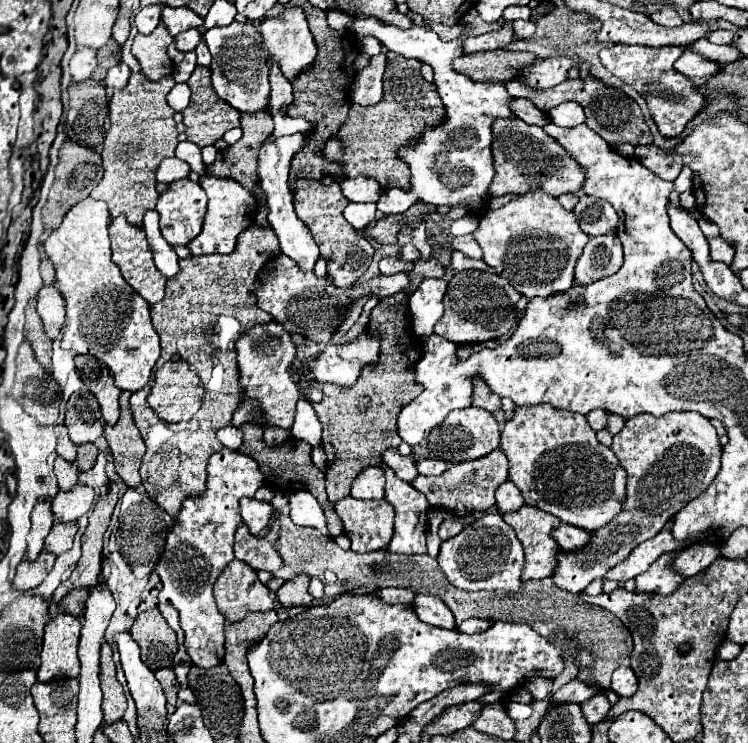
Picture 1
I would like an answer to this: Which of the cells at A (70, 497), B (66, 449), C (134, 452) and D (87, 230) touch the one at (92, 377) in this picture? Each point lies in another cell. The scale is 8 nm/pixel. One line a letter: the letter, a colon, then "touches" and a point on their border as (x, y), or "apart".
A: apart
B: apart
C: touches (119, 414)
D: touches (105, 365)

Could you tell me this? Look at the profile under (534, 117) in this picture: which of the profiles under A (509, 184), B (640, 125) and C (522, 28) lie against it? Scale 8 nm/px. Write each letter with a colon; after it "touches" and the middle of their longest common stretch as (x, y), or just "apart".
A: touches (527, 122)
B: touches (535, 105)
C: apart

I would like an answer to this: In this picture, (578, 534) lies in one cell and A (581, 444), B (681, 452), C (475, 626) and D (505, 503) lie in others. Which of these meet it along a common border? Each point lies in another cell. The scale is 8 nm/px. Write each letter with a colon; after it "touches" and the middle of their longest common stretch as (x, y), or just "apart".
A: touches (576, 526)
B: touches (578, 547)
C: apart
D: apart

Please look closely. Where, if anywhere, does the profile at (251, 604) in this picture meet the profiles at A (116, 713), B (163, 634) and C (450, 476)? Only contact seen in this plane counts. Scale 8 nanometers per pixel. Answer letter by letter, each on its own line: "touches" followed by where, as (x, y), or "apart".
A: apart
B: apart
C: apart

